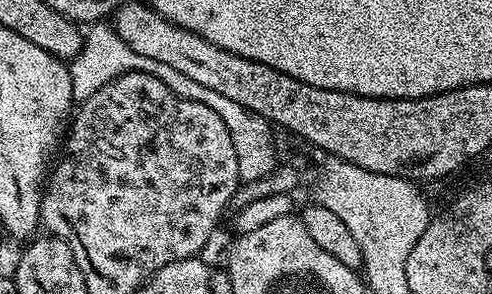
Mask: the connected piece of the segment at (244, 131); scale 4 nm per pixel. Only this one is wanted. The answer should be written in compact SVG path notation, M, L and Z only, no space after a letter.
M99 22L85 29L82 49L74 55L73 60L69 61L68 67L72 78L72 94L78 102L92 98L92 94L96 94L100 86L108 86L108 82L112 82L118 76L129 72L147 72L158 76L160 82L164 82L164 86L168 86L180 98L188 98L192 102L204 102L204 106L212 106L212 110L220 114L224 126L228 126L228 134L232 134L232 142L236 146L239 181L264 178L264 174L277 168L280 163L278 148L274 145L275 129L270 121L260 118L260 114L230 101L229 98L224 98L224 94L210 89L209 86L203 86L200 82L187 78L186 75L180 74L180 70L175 70L172 66L164 66L160 62L152 62L152 58L144 58L144 54L136 54L132 46L128 46L114 33L109 23Z

